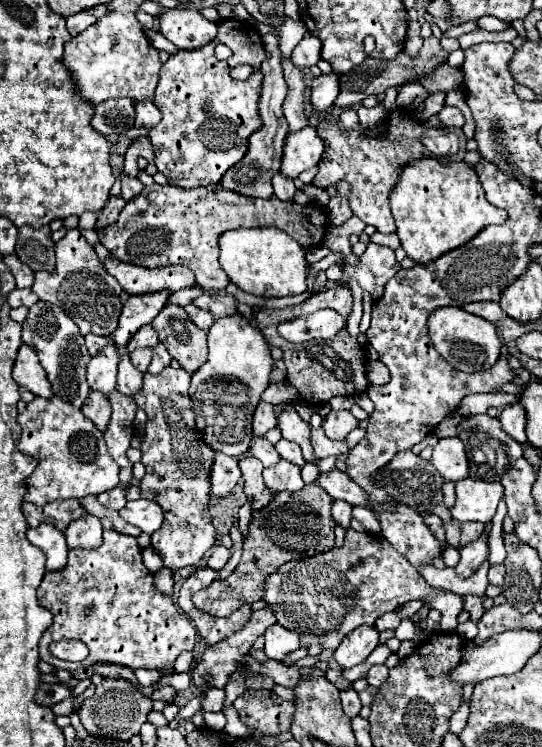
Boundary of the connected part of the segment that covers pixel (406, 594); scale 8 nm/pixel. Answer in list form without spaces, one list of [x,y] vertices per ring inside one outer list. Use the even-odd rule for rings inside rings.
[[[352,527],[346,531],[342,547],[332,547],[308,559],[288,561],[264,581],[264,601],[272,607],[282,627],[300,635],[302,647],[320,645],[322,649],[336,649],[356,627],[374,625],[378,617],[396,611],[412,599],[424,599],[428,607],[442,613],[442,631],[456,631],[462,597],[448,589],[428,585],[384,537],[360,533]]]

